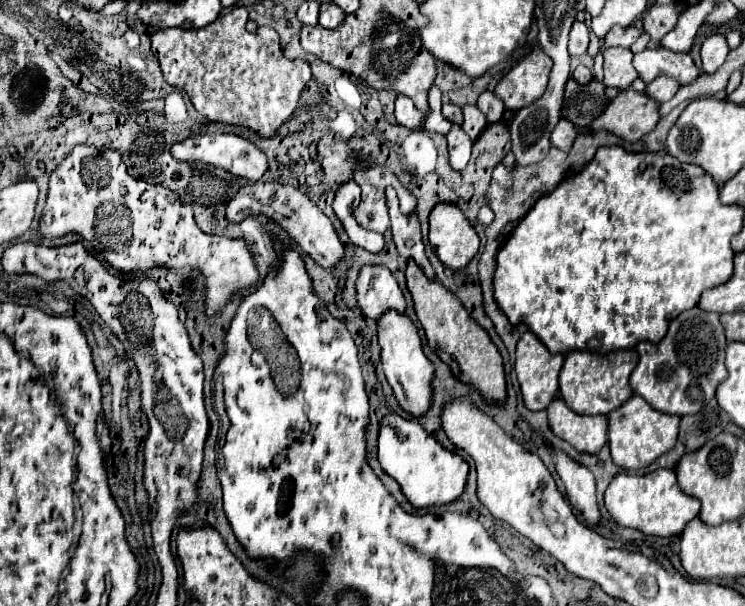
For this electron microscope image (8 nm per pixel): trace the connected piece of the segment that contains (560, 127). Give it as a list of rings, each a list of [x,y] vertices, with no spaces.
[[[561,119],[557,123],[557,127],[553,129],[553,133],[551,133],[551,143],[561,151],[569,151],[575,137],[577,137],[577,127],[571,121]]]

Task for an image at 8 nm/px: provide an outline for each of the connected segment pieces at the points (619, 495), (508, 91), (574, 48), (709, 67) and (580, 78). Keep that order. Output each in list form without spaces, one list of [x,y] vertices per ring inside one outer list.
[[[657,469],[647,475],[623,475],[619,473],[605,491],[605,507],[611,513],[613,521],[623,527],[633,527],[649,535],[671,537],[679,535],[687,521],[699,515],[699,499],[685,495],[679,485],[673,469]]]
[[[541,49],[525,55],[495,87],[507,109],[517,111],[543,95],[551,71],[551,59]]]
[[[575,21],[573,23],[573,29],[571,29],[571,35],[569,35],[569,51],[571,51],[571,57],[583,55],[587,51],[587,45],[589,45],[587,25],[583,21]]]
[[[711,35],[702,44],[700,56],[702,68],[706,73],[715,73],[727,59],[729,47],[723,35]]]
[[[581,63],[581,65],[577,65],[577,69],[573,71],[573,79],[575,79],[579,85],[587,85],[587,83],[593,79],[593,71]]]

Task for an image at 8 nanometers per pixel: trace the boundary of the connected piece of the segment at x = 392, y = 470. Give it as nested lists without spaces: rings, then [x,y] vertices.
[[[391,411],[383,417],[379,437],[377,437],[377,459],[383,471],[393,477],[399,485],[409,503],[417,509],[443,505],[461,495],[465,489],[469,465],[457,453],[447,451],[433,435],[429,435],[419,421],[401,417],[399,413]]]

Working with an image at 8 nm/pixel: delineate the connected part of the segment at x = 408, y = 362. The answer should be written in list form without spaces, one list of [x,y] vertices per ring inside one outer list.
[[[387,309],[379,317],[377,335],[379,335],[379,345],[381,345],[383,371],[387,375],[389,385],[393,387],[393,393],[395,393],[397,401],[411,415],[423,415],[429,409],[429,403],[431,403],[433,365],[423,353],[421,339],[417,335],[417,327],[411,323],[411,319],[405,313],[399,313],[395,309]]]

